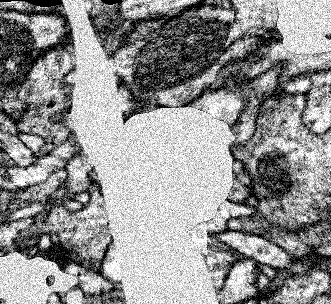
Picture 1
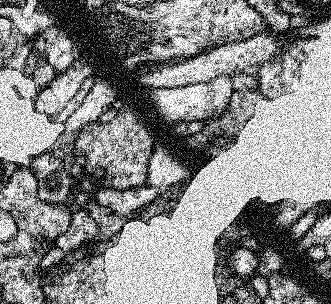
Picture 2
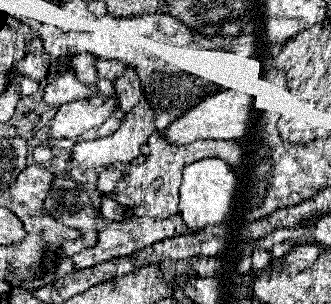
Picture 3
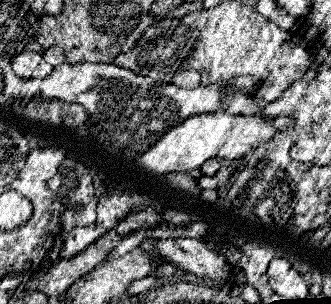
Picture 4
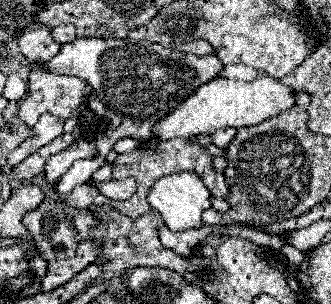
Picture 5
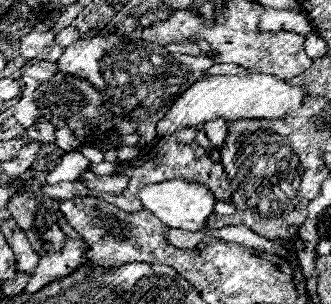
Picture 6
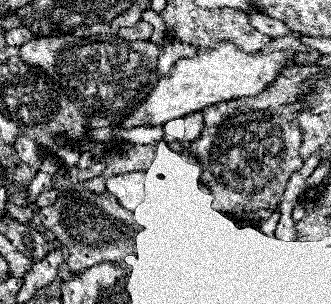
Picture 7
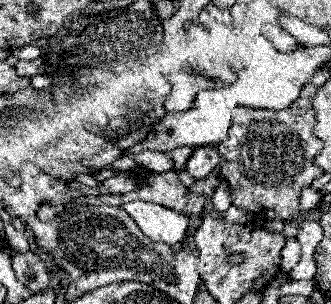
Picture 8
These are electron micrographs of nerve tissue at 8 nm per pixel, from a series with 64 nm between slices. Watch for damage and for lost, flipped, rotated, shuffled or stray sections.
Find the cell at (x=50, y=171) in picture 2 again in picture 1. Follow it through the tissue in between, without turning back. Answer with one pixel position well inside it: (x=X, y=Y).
(x=23, y=245)

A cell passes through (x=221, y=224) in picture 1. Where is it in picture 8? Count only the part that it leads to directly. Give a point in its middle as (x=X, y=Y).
(x=158, y=224)

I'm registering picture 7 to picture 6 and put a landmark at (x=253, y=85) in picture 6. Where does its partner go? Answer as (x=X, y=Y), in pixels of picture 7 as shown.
(x=213, y=66)

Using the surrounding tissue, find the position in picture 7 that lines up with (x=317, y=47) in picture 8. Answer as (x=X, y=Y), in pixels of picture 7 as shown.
(x=298, y=46)

